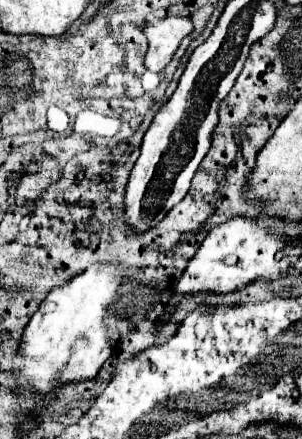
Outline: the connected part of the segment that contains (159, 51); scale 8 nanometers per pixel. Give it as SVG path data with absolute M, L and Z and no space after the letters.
M167 16L159 24L147 24L145 36L149 40L149 50L145 54L145 68L151 72L161 72L171 56L175 54L179 42L193 30L189 18Z

